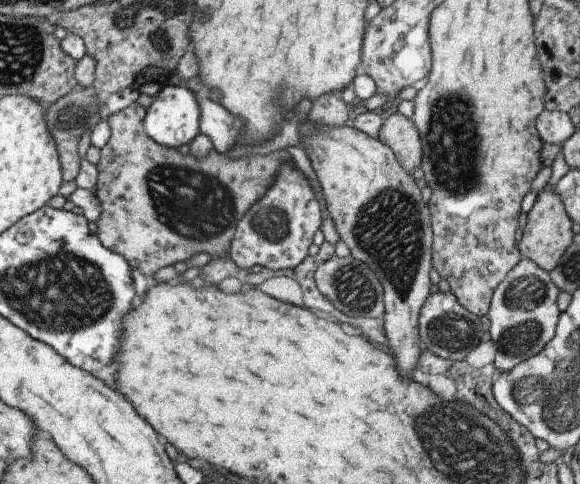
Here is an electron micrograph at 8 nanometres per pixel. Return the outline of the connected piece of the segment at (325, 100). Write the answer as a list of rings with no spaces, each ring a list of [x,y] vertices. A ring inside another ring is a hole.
[[[330,92],[317,97],[305,120],[315,124],[343,126],[349,123],[350,107],[342,100],[341,93]]]

